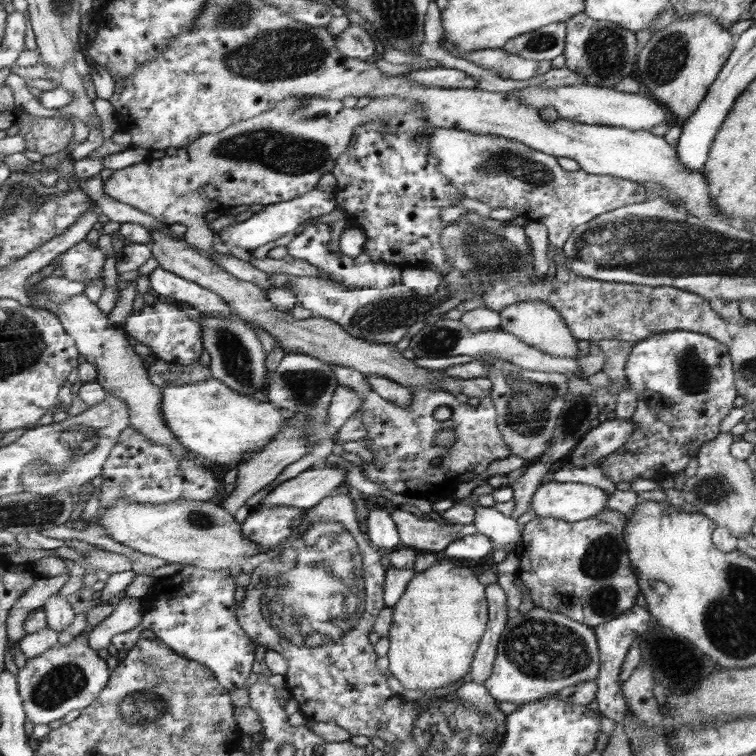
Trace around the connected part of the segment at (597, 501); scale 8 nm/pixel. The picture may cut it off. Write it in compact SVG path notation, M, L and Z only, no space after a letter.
M552 480L536 489L531 508L537 517L578 522L603 511L607 496L600 487Z

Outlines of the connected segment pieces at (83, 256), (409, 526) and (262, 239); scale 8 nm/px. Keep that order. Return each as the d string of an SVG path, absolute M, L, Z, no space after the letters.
M85 240L61 253L58 258L58 265L52 274L84 283L85 286L98 278L104 264L104 254Z
M399 506L390 509L390 512L398 525L404 546L416 552L436 554L445 550L456 539L478 532L473 524L452 524L433 516L429 520L418 518Z
M312 189L299 198L282 203L271 203L251 218L223 228L217 235L229 248L236 246L236 248L244 248L244 250L252 252L259 246L264 246L264 244L268 244L268 242L272 242L288 232L295 234L296 228L306 220L310 218L322 219L324 215L336 211L336 208L338 208L338 202L333 192Z

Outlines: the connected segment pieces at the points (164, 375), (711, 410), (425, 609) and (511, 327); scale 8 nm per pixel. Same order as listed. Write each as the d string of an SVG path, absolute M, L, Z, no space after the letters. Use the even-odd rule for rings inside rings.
M157 359L147 368L148 378L156 386L183 385L203 381L211 377L208 365L200 362L194 364L172 364L162 359Z
M675 330L675 331L666 331L658 334L653 334L649 336L647 340L642 340L640 343L634 344L630 355L627 358L625 364L625 375L627 382L632 386L632 391L637 394L637 407L630 418L631 421L636 423L636 428L632 432L631 437L628 440L625 440L625 443L621 449L628 451L628 453L618 454L612 453L606 457L606 460L598 466L602 467L604 474L611 478L615 484L620 481L630 482L633 478L646 478L653 479L654 481L660 482L664 477L668 477L671 474L676 474L680 470L684 470L684 467L691 462L692 459L696 459L699 455L700 450L710 443L711 440L714 440L722 432L722 422L730 414L734 408L732 407L732 402L734 398L738 396L738 390L734 386L734 371L733 364L729 355L729 348L727 345L720 344L719 341L715 340L715 337L706 336L704 333L699 332L690 332L685 330ZM652 398L659 400L659 410L656 412L652 407L650 407L650 402Z
M448 560L434 563L425 572L415 574L404 595L392 608L392 625L387 636L390 641L387 654L389 670L404 689L426 690L430 697L437 688L460 684L460 678L464 678L471 670L480 639L487 631L486 622L490 619L490 606L486 604L487 598L484 598L484 584L478 582L478 574L472 574L473 571L470 565L465 566L464 563L461 566Z
M541 300L514 303L510 307L503 308L499 315L501 316L499 328L517 336L518 340L528 346L555 357L577 358L580 352L578 340L568 328L563 316L560 316L560 313L551 304Z

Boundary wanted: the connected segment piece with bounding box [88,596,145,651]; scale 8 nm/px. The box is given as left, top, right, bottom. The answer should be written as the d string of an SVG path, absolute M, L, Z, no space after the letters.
M124 596L115 606L112 614L89 633L88 643L97 651L100 648L107 648L107 646L110 646L113 636L128 632L128 630L134 630L136 626L139 626L144 611L142 599Z

